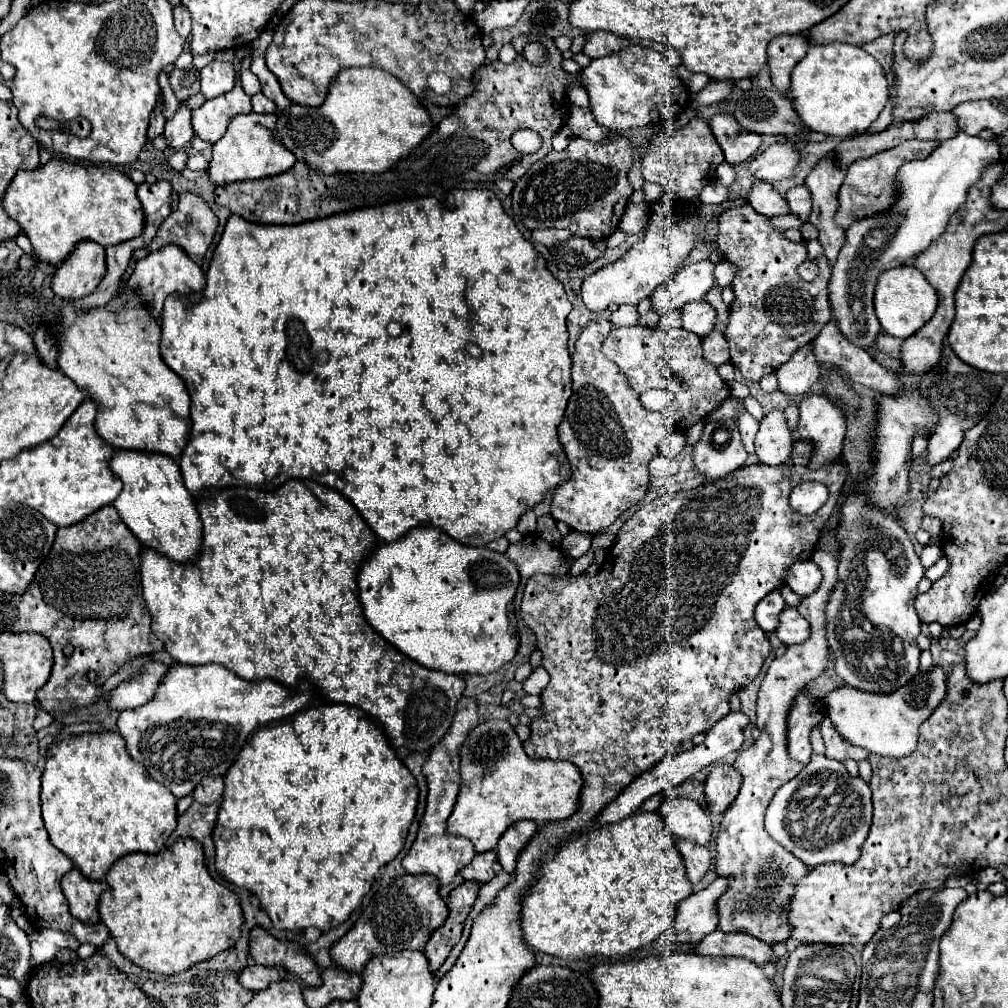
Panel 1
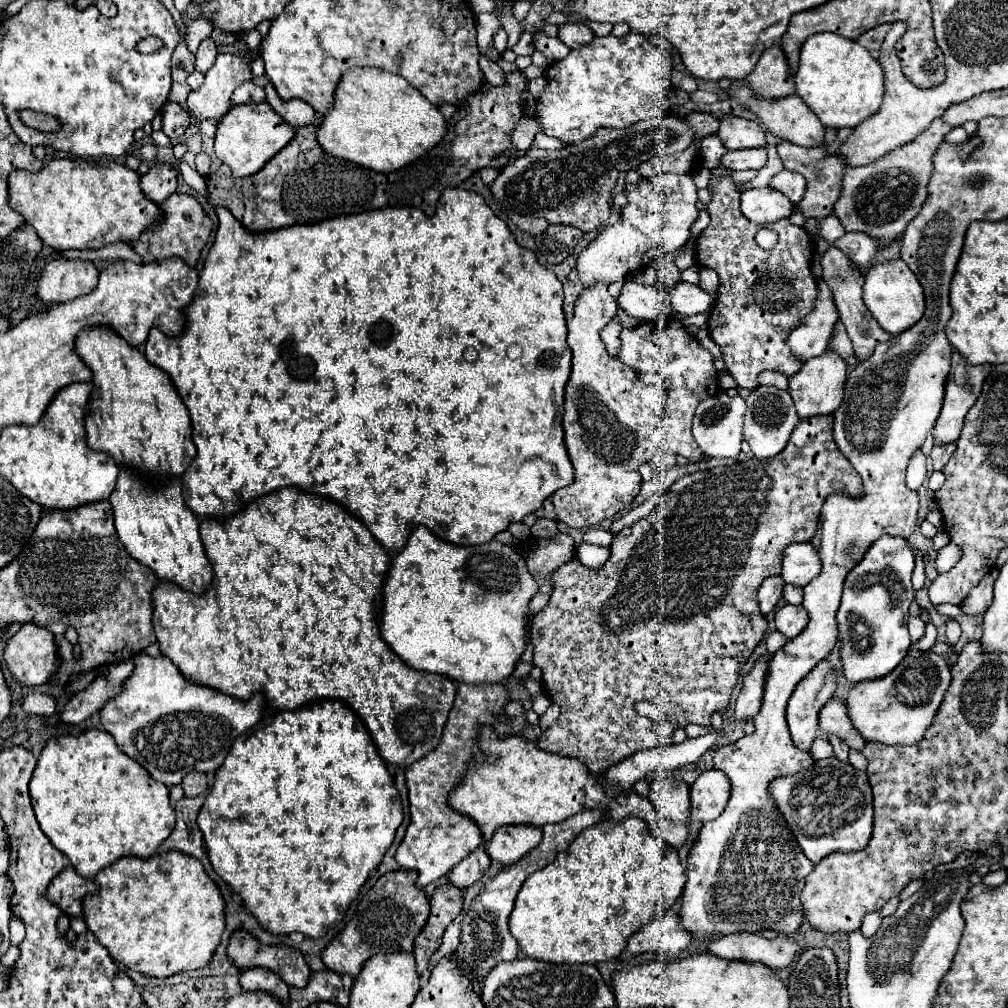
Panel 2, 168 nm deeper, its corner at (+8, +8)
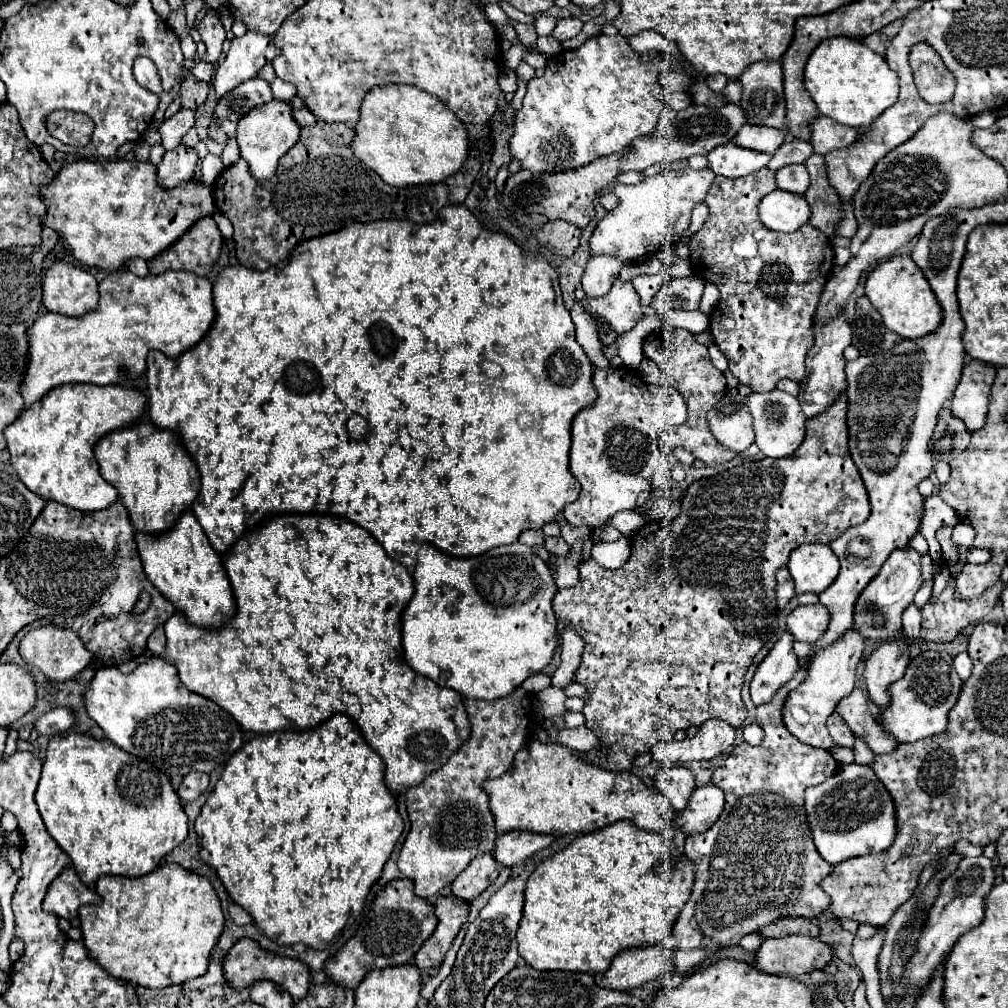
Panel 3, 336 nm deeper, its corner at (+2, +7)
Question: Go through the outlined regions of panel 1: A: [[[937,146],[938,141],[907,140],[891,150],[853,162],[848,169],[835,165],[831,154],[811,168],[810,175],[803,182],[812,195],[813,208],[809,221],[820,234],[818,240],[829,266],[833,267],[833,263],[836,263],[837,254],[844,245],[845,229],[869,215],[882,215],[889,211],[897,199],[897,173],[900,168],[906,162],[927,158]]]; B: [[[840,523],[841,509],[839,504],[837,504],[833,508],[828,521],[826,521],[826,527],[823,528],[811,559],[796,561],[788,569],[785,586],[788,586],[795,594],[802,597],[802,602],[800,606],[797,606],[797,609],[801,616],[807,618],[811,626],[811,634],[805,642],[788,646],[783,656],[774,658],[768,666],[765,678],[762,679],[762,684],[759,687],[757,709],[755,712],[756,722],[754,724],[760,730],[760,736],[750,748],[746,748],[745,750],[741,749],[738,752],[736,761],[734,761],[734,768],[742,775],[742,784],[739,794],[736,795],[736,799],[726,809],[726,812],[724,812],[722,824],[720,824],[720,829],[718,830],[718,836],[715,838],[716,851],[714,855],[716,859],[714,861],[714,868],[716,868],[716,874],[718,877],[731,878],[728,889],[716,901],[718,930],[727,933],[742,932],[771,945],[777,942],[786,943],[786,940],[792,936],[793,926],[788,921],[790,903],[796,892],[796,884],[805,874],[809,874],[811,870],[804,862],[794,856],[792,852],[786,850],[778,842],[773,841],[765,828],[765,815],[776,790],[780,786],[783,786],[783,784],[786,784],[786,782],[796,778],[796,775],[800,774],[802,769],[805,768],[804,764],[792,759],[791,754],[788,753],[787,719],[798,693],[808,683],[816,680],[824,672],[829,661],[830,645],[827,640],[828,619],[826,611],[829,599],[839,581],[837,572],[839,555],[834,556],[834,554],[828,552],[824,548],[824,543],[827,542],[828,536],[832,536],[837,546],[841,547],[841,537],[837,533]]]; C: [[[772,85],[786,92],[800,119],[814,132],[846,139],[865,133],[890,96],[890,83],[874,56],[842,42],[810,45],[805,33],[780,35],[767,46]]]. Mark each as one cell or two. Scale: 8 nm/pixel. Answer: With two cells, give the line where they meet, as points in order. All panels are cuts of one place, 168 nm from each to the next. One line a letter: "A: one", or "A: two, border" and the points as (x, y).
A: two, border (846, 169), (844, 179), (838, 190), (838, 207), (834, 215), (835, 223), (844, 229)
B: two, border (811, 558), (820, 569), (822, 578), (819, 586), (802, 598)
C: two, border (811, 45), (791, 72), (788, 93)

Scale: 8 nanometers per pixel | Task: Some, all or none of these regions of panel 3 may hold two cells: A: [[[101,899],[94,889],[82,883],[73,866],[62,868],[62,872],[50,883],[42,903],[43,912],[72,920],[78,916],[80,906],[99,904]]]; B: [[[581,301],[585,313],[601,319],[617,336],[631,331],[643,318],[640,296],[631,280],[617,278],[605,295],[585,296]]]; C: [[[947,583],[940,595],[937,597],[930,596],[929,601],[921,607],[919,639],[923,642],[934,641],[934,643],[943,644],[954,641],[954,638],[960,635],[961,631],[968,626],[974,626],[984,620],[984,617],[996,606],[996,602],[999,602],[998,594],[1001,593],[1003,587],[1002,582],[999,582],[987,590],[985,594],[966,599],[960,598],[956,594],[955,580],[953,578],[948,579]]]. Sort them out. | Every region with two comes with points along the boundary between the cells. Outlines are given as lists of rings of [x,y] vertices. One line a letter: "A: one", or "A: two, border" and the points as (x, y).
A: one
B: one
C: one

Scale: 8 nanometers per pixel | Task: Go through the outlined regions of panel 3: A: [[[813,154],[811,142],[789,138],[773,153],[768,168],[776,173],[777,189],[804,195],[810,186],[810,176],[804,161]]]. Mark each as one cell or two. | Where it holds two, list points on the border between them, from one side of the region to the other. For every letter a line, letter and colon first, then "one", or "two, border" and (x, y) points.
A: two, border (802, 164), (786, 164), (775, 172)

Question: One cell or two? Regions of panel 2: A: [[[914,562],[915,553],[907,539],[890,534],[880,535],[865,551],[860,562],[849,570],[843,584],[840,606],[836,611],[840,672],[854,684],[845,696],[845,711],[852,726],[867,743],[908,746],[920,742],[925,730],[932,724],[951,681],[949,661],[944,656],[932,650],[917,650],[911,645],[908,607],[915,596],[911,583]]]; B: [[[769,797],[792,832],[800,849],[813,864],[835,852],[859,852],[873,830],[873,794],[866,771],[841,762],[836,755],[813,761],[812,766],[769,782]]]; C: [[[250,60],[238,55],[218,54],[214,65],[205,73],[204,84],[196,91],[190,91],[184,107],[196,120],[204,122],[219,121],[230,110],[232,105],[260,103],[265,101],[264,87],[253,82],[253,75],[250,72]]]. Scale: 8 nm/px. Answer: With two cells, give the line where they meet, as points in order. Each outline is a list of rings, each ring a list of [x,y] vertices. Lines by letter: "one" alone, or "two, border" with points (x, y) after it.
A: two, border (912, 646), (889, 673), (882, 677), (866, 679), (854, 684)
B: one
C: two, border (252, 81), (244, 81), (235, 88), (231, 94), (231, 102), (233, 104)

